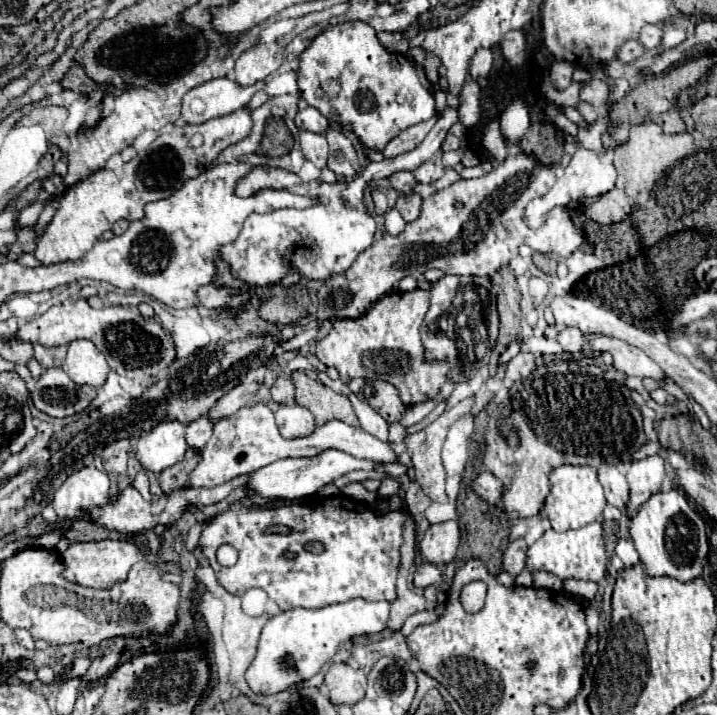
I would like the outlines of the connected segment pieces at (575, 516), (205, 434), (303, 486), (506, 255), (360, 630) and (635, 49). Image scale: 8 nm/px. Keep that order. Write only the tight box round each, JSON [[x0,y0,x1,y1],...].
[[542,466,605,532],[187,416,215,450],[249,450,379,500],[287,152,583,326],[247,598,389,694],[617,40,645,64]]

